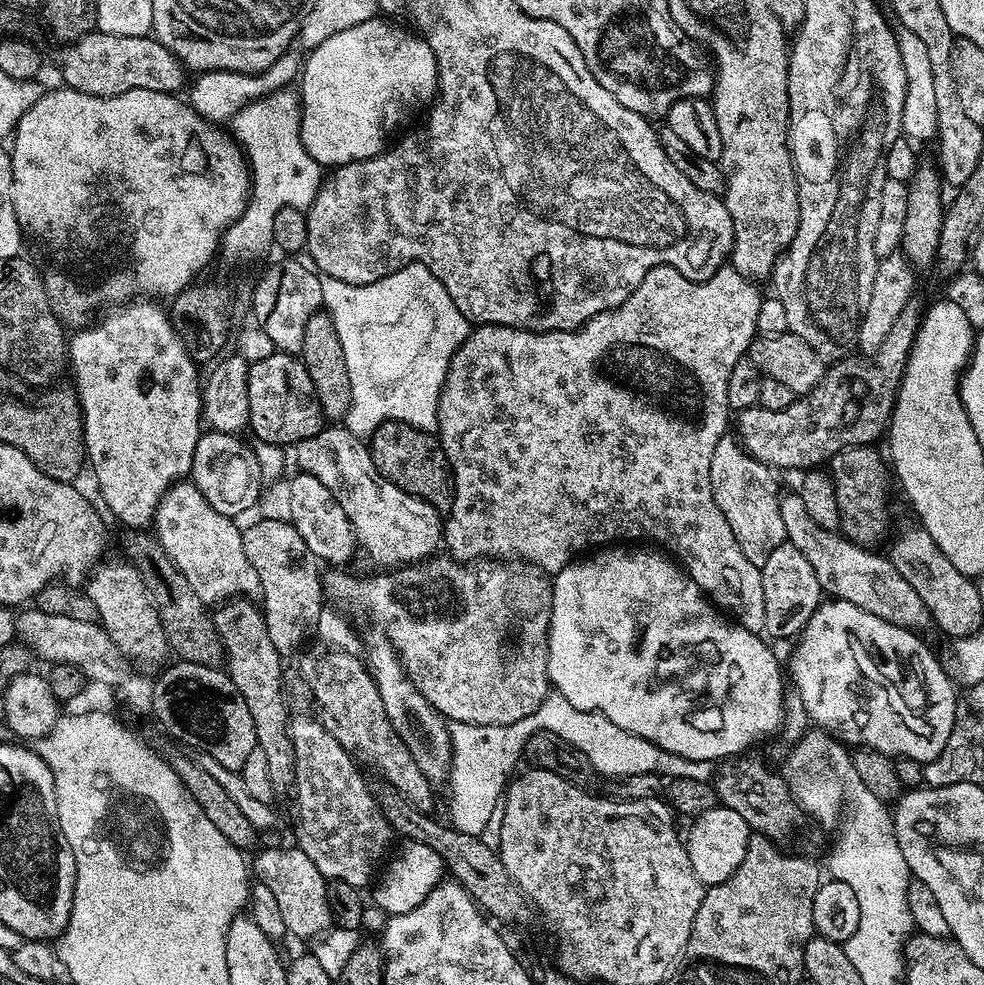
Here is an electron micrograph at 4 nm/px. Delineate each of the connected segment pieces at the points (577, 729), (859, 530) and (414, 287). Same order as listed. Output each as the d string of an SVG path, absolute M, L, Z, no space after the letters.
M549 694L540 704L534 717L535 723L547 734L558 734L558 738L566 738L570 746L582 750L597 773L604 776L648 776L657 772L667 778L698 778L711 781L714 776L714 764L710 760L691 760L682 758L682 754L674 754L670 750L662 750L653 740L642 738L638 734L630 734L622 730L622 726L614 726L610 718L600 712L587 712L578 706L570 706L566 698L559 694Z
M871 444L854 445L842 449L830 460L830 475L840 511L839 531L861 546L876 546L888 532L888 488L884 483L888 476L890 480L890 468L877 448Z
M409 266L383 276L378 282L355 285L349 292L352 293L345 298L344 305L337 312L331 313L338 330L338 340L342 342L342 350L346 354L348 392L352 396L346 427L355 436L368 438L389 422L419 425L420 407L428 396L428 388L443 388L444 375L448 372L450 347L444 341L444 331L456 307L450 294L446 294L446 286L442 286L442 282L438 282L430 270Z

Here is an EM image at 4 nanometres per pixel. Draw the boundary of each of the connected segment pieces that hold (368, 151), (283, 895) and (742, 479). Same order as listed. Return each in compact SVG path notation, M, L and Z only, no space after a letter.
M373 18L358 26L338 30L338 34L326 38L326 42L307 53L304 77L298 85L302 109L300 136L306 151L321 165L356 166L366 160L375 160L389 147L388 132L394 131L411 112L427 109L437 99L440 87L438 66L434 52L423 36L380 19Z
M293 850L293 852L260 852L255 853L256 868L254 864L254 876L257 881L268 884L270 890L273 891L274 899L278 902L279 909L282 910L283 921L288 927L288 932L293 936L301 938L319 937L321 934L327 933L333 927L334 917L332 915L332 907L328 901L328 884L326 883L322 873L302 851Z
M728 434L720 439L714 458L710 458L714 502L718 502L718 510L726 514L742 550L758 565L763 564L770 550L786 540L786 526L780 513L781 493L776 492L776 476L772 472L775 471L769 465L744 451L739 439Z

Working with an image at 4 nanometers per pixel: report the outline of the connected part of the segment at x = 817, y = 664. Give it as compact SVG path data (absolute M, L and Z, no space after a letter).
M825 599L800 631L792 652L796 692L804 696L805 710L820 720L823 731L845 745L873 748L893 758L914 758L922 765L938 758L954 726L958 692L952 689L952 680L944 673L939 658L916 636L919 635L913 629L894 626L878 618L878 614L854 606L854 602Z

